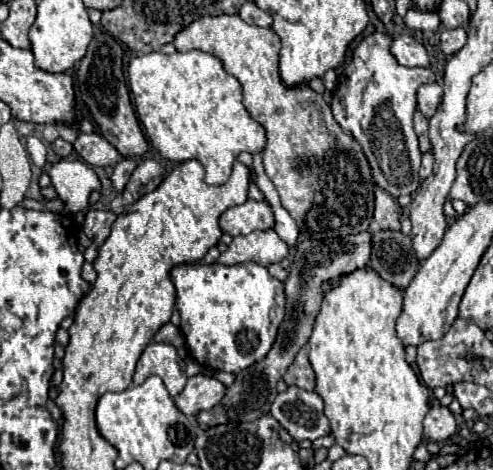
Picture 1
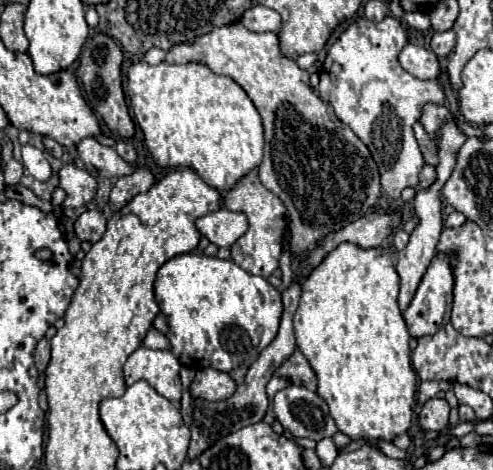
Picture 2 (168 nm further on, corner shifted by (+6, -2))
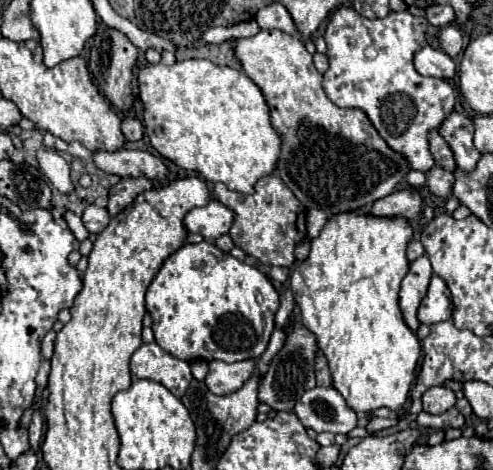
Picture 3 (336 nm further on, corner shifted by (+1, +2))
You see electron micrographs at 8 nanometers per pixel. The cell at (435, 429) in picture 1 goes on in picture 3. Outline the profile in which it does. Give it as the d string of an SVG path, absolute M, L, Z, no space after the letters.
M434 386L422 394L422 410L428 414L444 414L456 402L456 396L450 388Z

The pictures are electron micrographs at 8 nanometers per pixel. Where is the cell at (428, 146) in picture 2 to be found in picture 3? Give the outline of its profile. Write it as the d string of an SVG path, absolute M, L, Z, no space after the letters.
M436 130L430 132L430 152L438 166L442 166L444 170L450 170L450 172L456 170L456 160L454 160L452 148L446 144L446 140Z

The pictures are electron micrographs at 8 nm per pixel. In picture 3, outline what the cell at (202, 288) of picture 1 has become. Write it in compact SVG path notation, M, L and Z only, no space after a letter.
M206 240L198 244L184 244L178 248L160 268L146 290L146 310L152 316L152 330L156 344L166 348L180 360L224 360L238 362L248 358L260 358L268 346L274 330L274 314L278 310L278 292L272 282L256 268L228 252L222 252L216 244Z

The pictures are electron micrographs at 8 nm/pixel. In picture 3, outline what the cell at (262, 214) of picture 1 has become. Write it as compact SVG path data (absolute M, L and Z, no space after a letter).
M210 200L202 208L192 208L184 216L184 228L188 232L202 234L206 240L216 240L222 234L228 234L232 222L234 212L230 212L230 208L226 208L218 200Z

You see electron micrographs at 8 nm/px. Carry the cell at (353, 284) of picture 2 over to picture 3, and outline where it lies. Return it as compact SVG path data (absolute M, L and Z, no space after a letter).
M340 212L310 240L308 258L290 274L302 324L316 334L328 358L334 388L354 412L368 414L382 406L400 410L416 376L422 346L402 320L398 306L400 282L408 274L406 246L412 234L410 220L400 216Z

